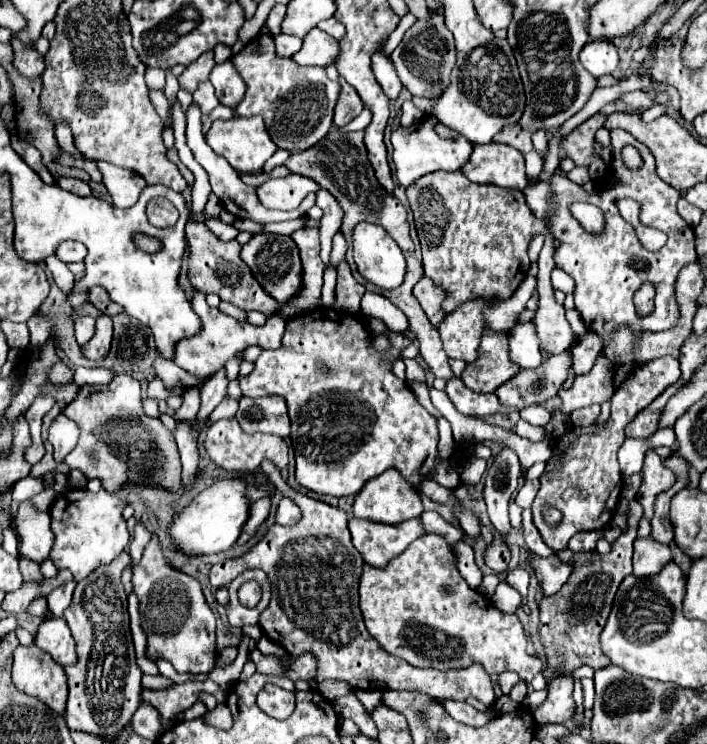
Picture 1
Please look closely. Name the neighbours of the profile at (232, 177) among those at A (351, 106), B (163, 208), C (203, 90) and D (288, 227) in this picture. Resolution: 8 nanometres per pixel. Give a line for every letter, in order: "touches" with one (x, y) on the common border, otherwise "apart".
A: apart
B: apart
C: touches (198, 106)
D: touches (285, 220)

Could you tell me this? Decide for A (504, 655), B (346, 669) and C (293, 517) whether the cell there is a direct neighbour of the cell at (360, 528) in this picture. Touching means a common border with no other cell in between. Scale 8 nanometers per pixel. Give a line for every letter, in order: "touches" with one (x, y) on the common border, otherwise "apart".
A: touches (396, 556)
B: touches (352, 542)
C: apart

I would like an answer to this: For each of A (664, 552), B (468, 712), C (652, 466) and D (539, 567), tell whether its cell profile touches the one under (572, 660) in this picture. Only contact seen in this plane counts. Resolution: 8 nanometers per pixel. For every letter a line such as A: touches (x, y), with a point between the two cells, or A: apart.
A: touches (632, 554)
B: apart
C: touches (641, 505)
D: touches (566, 579)

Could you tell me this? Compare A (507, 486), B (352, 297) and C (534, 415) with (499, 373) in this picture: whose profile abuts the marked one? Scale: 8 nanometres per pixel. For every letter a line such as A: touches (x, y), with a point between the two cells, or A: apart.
A: apart
B: apart
C: apart

